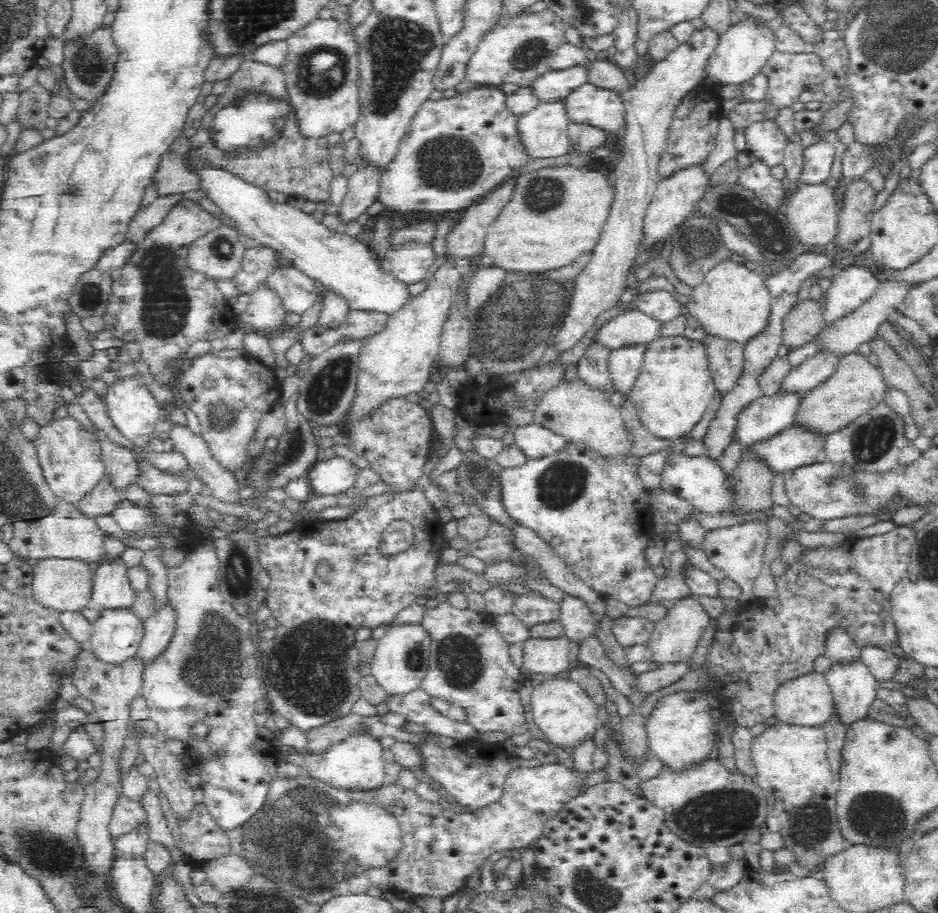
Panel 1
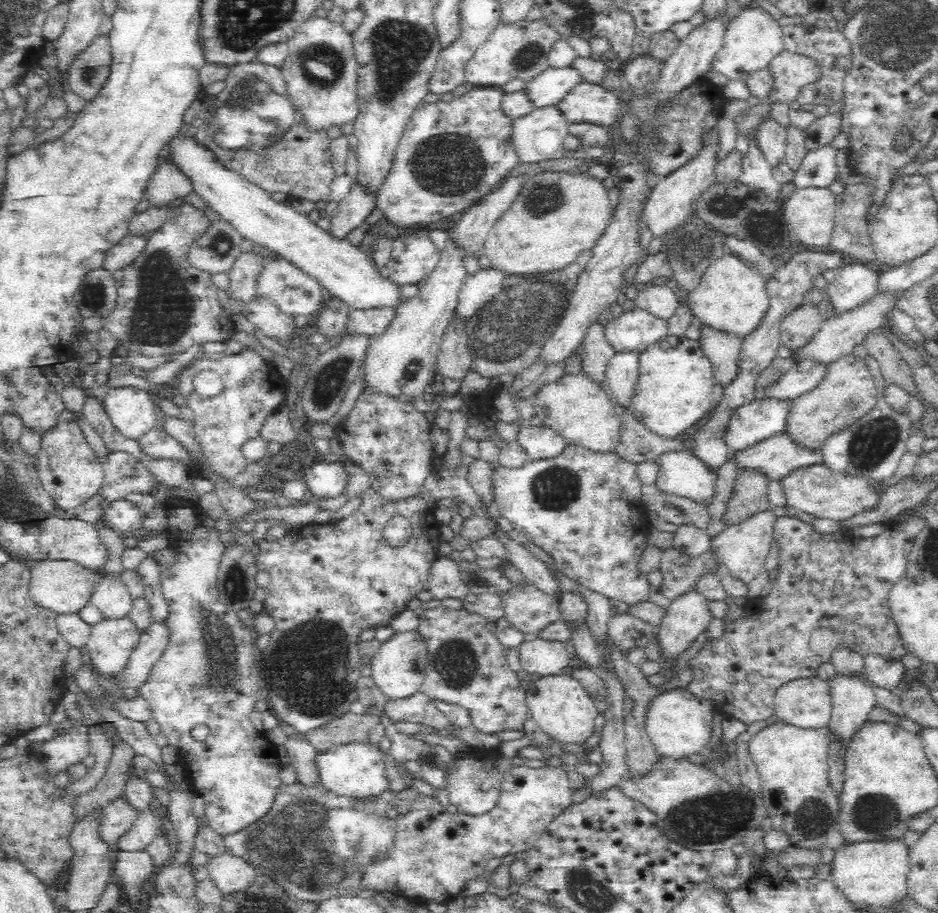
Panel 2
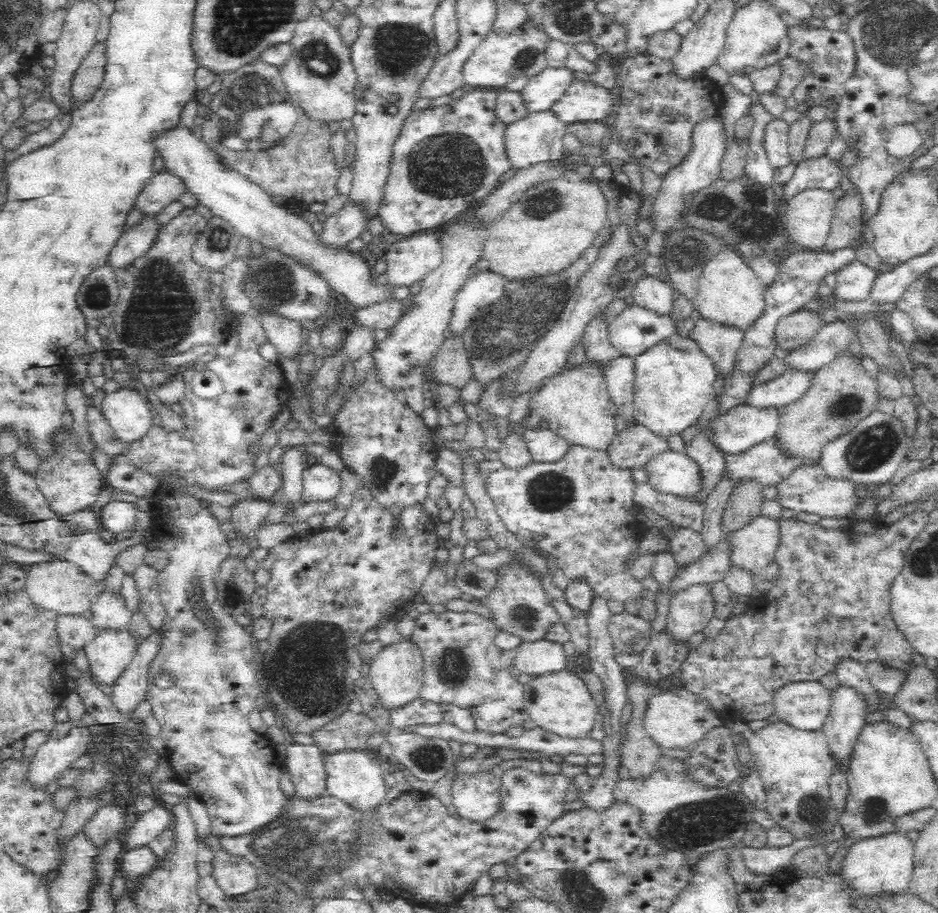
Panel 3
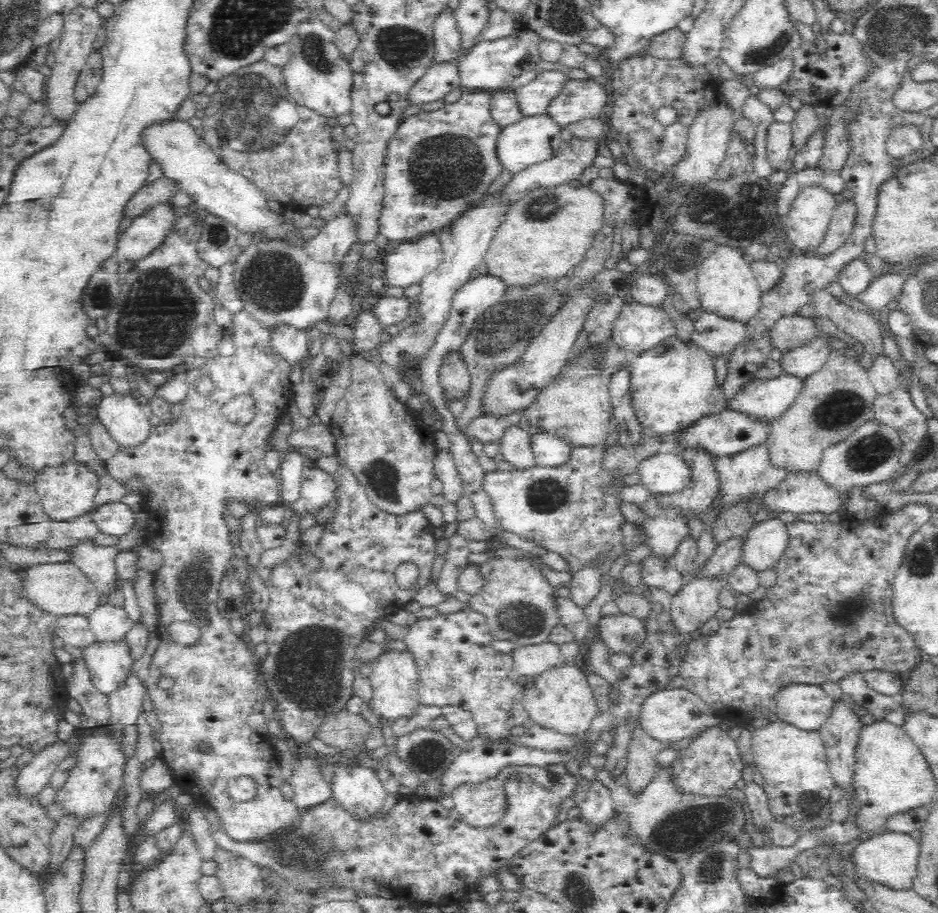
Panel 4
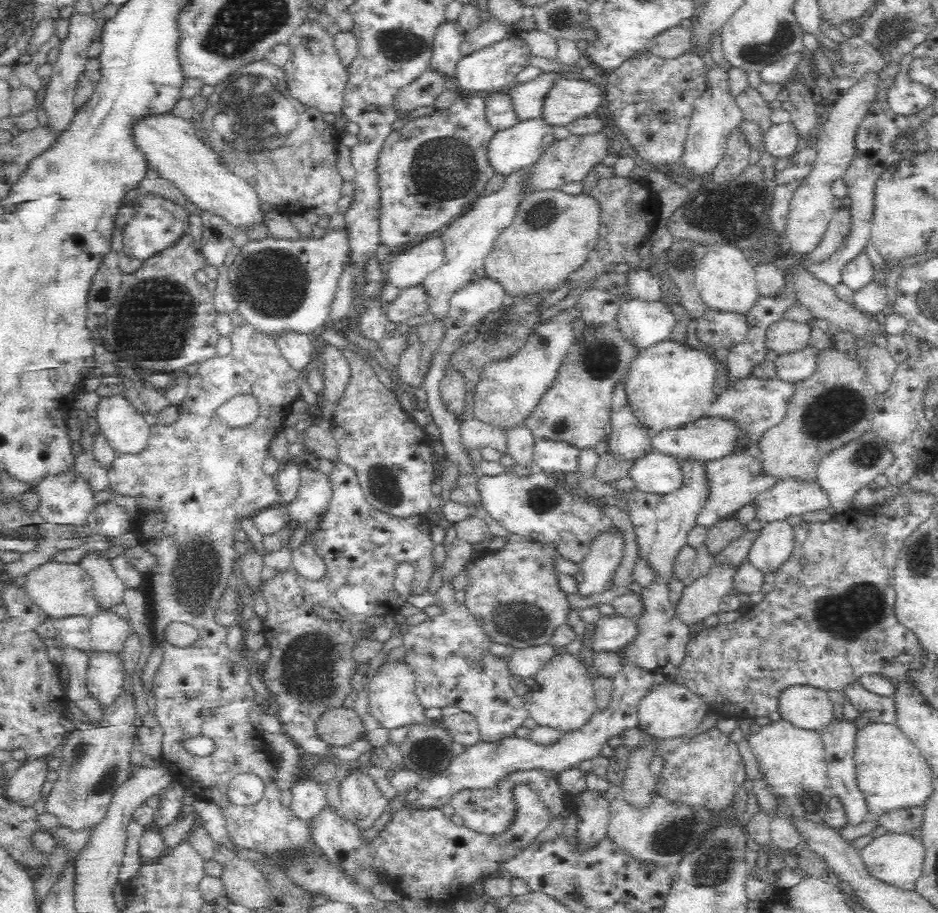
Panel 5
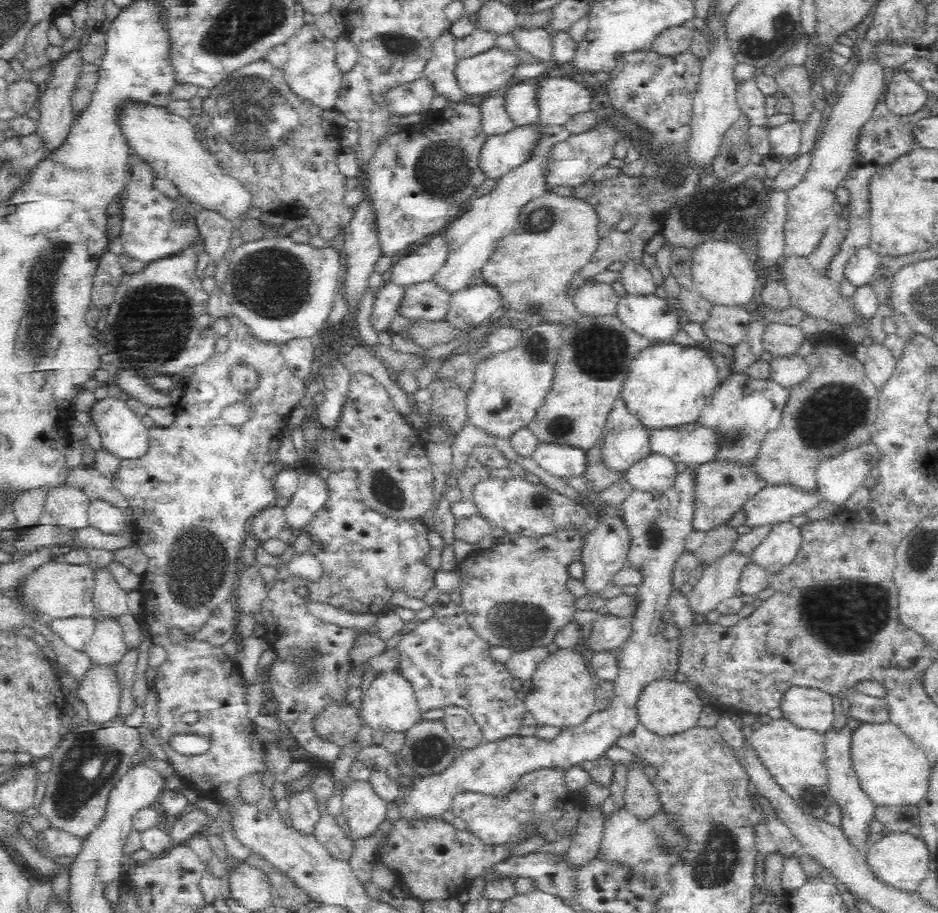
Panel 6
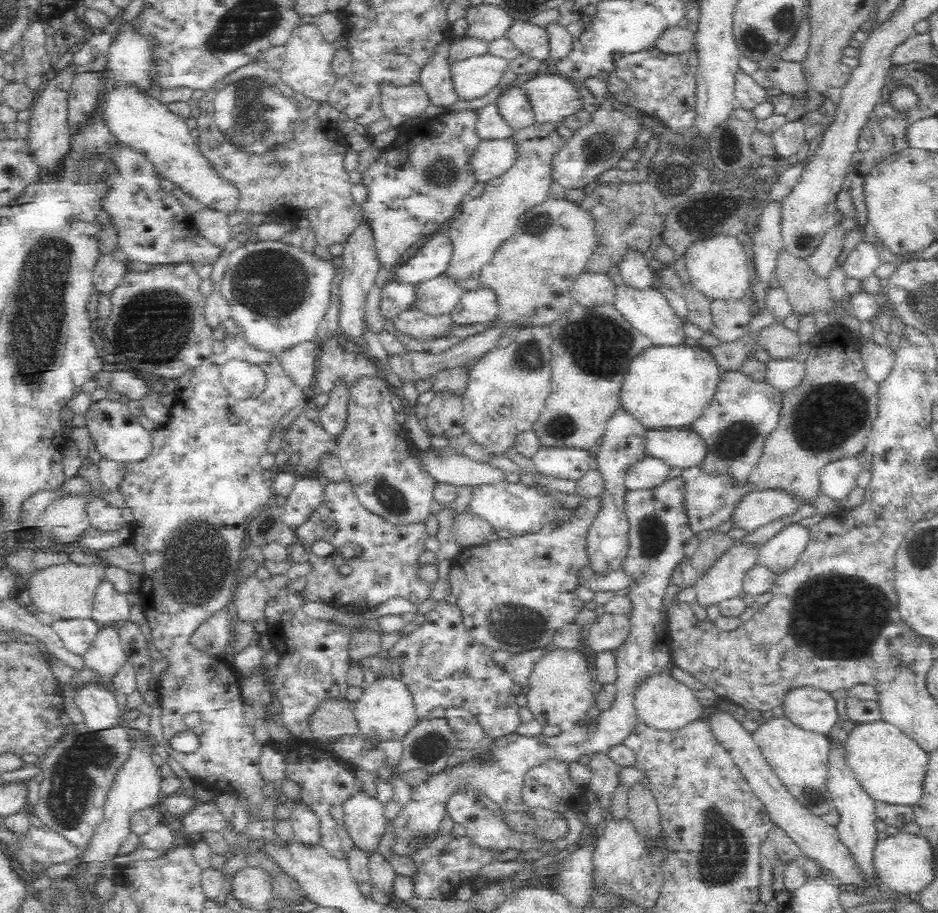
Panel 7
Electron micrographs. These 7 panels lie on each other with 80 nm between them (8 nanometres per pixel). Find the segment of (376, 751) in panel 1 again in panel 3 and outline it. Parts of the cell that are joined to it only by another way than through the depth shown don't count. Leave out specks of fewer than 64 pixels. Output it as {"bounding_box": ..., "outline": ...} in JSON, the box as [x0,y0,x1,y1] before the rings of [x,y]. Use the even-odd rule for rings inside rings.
{"bounding_box":[323,750,389,814],"outline":[[[368,750],[342,751],[340,753],[323,754],[327,771],[328,794],[342,800],[354,812],[368,814],[380,808],[385,802],[389,790],[381,777],[381,757]]]}

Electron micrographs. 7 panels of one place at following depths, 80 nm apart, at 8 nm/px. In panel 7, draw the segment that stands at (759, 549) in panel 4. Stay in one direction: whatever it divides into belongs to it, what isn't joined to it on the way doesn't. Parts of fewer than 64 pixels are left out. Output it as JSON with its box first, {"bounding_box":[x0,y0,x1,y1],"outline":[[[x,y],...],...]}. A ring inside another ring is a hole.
{"bounding_box":[758,524,811,576],"outline":[[[791,524],[761,546],[758,562],[778,576],[797,563],[811,538],[811,527]]]}

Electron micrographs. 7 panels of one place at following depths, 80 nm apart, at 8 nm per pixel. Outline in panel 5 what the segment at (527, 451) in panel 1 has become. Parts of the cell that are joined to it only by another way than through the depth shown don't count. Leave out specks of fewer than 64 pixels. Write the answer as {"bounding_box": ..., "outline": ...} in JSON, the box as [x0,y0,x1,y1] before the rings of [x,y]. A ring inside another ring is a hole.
{"bounding_box":[533,440,580,476],"outline":[[[537,440],[533,461],[543,472],[570,476],[578,472],[580,449],[564,442]]]}

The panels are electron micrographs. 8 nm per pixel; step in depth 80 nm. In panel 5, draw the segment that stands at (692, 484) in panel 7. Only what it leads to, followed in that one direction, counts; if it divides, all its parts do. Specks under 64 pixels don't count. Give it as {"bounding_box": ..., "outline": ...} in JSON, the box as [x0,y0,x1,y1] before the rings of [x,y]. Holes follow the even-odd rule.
{"bounding_box":[696,447,776,529],"outline":[[[752,447],[742,454],[726,455],[722,458],[705,462],[702,465],[702,477],[706,483],[706,498],[696,516],[696,525],[706,529],[712,528],[721,520],[736,516],[745,504],[748,504],[764,490],[776,484],[776,479],[768,477],[760,467],[759,447]]]}

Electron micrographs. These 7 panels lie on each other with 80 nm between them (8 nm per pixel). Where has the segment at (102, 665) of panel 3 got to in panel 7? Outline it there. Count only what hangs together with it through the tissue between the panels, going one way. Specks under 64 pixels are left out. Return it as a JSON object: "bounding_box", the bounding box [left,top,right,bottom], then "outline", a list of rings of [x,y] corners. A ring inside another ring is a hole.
{"bounding_box":[74,683,120,732],"outline":[[[94,683],[82,686],[74,696],[74,704],[90,732],[118,727],[120,700],[106,688]]]}

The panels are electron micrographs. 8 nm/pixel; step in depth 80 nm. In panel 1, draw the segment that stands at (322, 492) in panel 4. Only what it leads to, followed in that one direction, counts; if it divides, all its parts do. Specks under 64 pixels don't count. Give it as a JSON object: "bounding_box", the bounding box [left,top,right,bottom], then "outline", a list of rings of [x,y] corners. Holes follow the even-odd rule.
{"bounding_box":[304,457,357,496],"outline":[[[344,457],[316,461],[304,478],[308,481],[312,496],[336,496],[353,488],[357,467]]]}

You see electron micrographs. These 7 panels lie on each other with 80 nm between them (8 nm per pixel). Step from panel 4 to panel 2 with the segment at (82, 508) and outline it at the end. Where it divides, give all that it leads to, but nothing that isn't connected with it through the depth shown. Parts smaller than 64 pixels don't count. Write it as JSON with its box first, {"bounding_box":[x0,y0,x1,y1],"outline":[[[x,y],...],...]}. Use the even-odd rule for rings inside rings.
{"bounding_box":[34,421,103,512],"outline":[[[61,421],[56,430],[44,436],[41,451],[34,463],[40,486],[52,499],[57,509],[68,512],[90,502],[101,491],[103,465],[85,440],[76,421]]]}

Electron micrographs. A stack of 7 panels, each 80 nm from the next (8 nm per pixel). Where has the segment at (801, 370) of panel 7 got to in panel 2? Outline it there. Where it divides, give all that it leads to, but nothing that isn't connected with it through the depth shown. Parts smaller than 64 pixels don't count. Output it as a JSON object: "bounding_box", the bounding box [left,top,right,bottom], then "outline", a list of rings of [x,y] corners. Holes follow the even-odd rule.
{"bounding_box":[790,294,895,366],"outline":[[[880,294],[880,296],[875,295],[872,297],[870,301],[863,306],[848,309],[831,319],[825,318],[825,322],[818,332],[816,332],[812,341],[808,341],[808,344],[793,350],[790,358],[795,364],[798,364],[798,362],[810,362],[817,366],[826,366],[836,362],[836,360],[839,360],[842,356],[851,355],[855,346],[864,341],[865,333],[886,325],[886,315],[888,315],[894,307],[895,300],[893,300],[893,298]]]}

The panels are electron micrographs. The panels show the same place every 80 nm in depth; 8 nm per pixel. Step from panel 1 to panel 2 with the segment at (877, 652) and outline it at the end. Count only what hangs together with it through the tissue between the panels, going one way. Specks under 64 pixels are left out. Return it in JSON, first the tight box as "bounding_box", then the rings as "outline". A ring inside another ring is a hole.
{"bounding_box":[864,655,906,693],"outline":[[[868,655],[864,662],[872,686],[886,688],[894,693],[899,691],[898,686],[905,681],[906,676],[906,669],[901,662],[888,662],[888,659],[878,655]]]}

